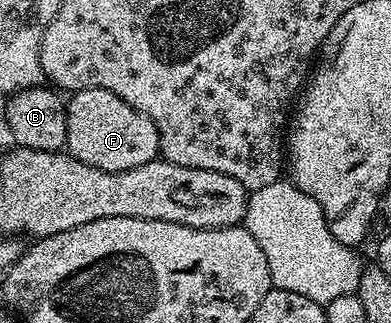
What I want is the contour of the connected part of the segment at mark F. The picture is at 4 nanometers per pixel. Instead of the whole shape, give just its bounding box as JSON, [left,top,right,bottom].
[65,88,159,172]

